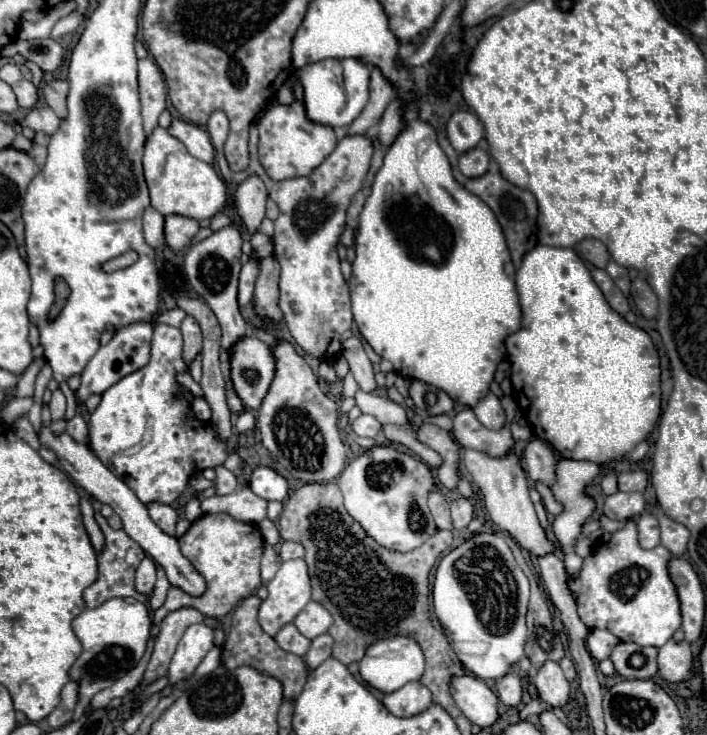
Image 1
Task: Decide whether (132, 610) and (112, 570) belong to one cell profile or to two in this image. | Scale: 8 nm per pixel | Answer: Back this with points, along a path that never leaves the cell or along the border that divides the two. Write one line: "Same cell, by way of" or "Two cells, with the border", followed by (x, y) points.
Two cells, with the border (86, 608), (99, 607), (105, 601), (117, 597), (133, 597), (133, 599), (137, 599), (141, 603), (148, 604)

